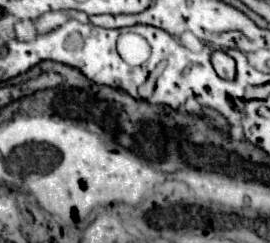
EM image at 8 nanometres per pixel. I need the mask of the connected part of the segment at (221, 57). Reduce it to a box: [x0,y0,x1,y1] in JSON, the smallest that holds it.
[212,51,236,81]

